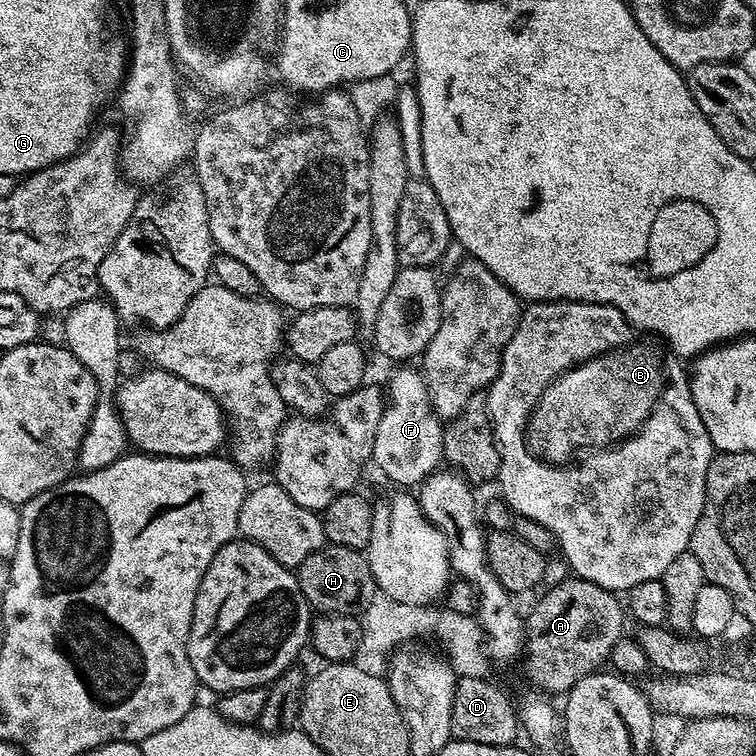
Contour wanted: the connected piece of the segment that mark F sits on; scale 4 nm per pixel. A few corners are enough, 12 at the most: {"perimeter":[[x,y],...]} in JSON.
{"perimeter":[[423,375],[386,383],[371,463],[419,486],[444,460],[444,424]]}

